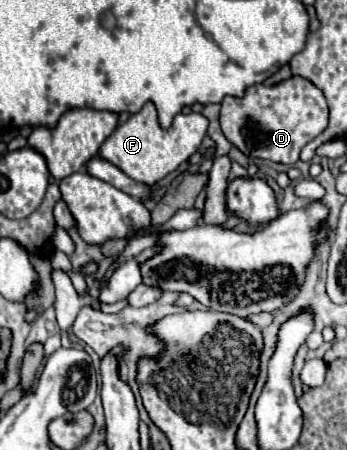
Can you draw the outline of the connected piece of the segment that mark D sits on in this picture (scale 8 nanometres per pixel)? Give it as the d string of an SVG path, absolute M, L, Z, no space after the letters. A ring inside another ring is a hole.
M291 77L277 85L253 85L245 97L225 97L221 103L221 129L225 137L249 157L293 165L301 149L323 133L329 121L323 93L303 77Z

